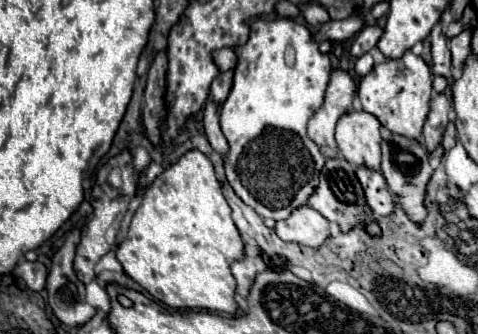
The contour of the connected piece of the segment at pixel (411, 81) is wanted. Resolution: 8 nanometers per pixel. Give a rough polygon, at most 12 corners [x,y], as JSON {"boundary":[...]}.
{"boundary":[[408,50],[376,64],[360,106],[390,132],[422,138],[432,72]]}

